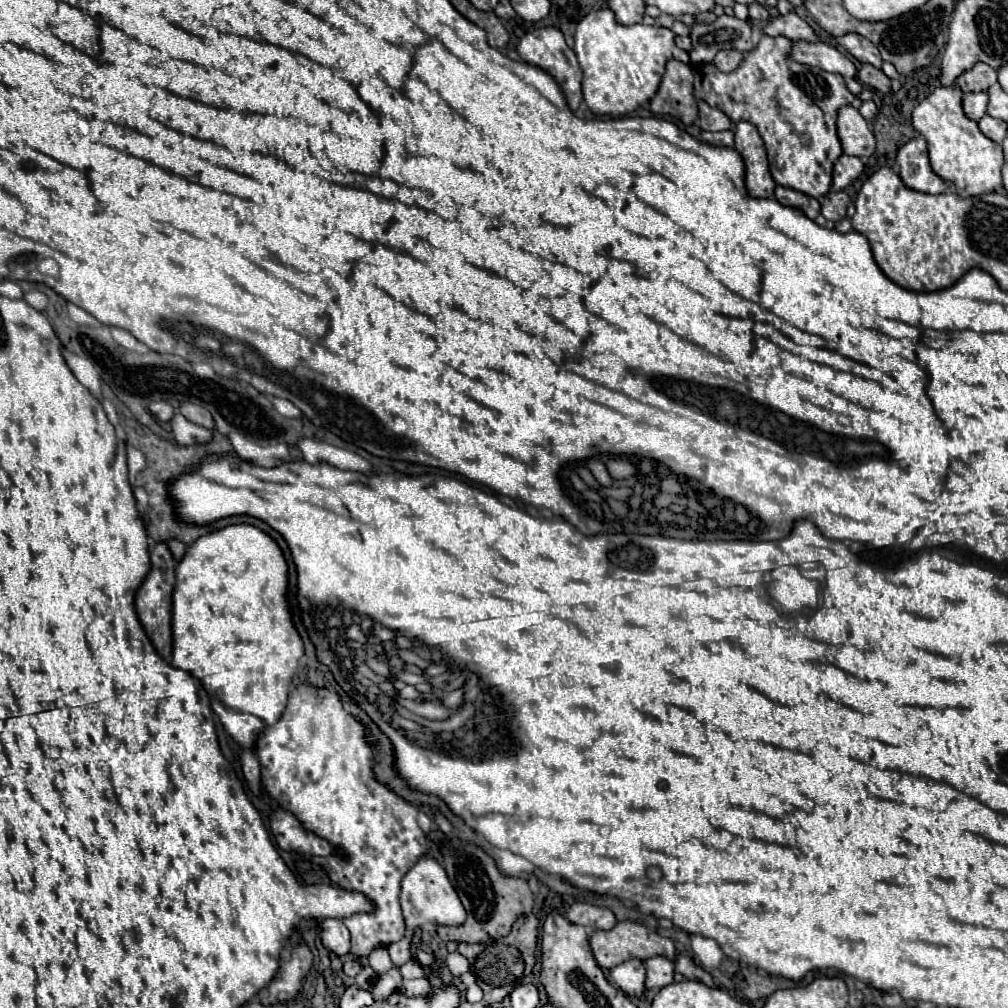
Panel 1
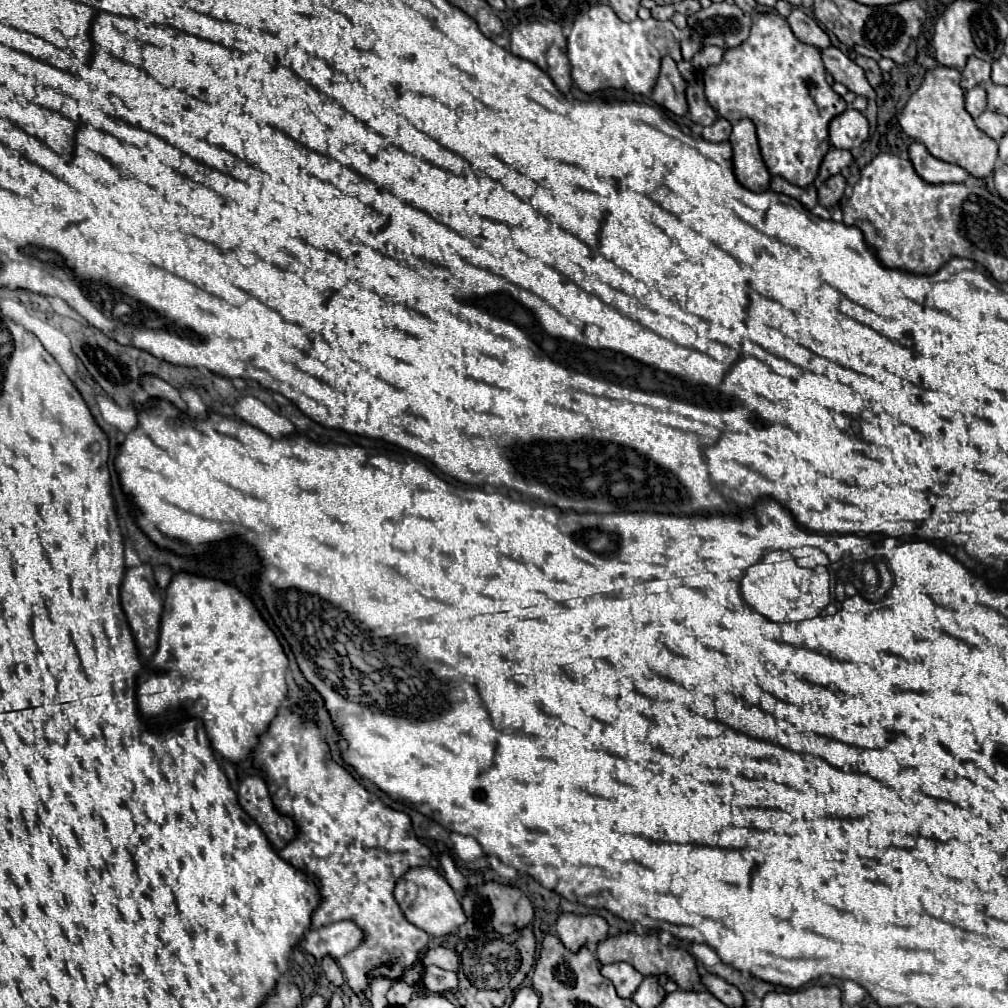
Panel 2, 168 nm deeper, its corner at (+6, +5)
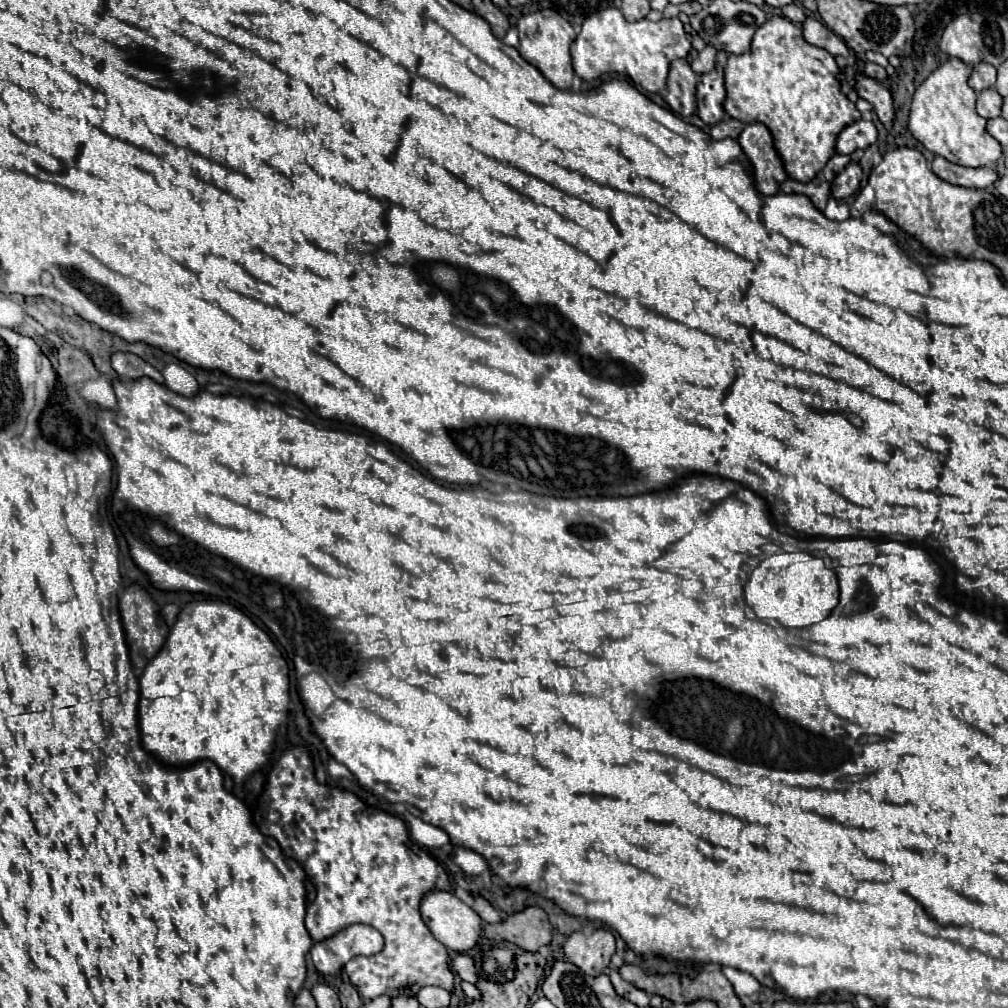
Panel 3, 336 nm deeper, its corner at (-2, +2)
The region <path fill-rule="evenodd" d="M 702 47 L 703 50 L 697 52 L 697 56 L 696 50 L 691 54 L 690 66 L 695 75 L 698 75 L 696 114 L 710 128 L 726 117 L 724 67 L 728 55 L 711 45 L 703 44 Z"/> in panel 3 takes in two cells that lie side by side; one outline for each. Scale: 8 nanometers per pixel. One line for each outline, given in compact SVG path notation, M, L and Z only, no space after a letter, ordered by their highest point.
M703 44L702 47L703 50L697 52L697 56L695 56L696 50L691 54L690 60L691 69L698 77L701 77L702 74L707 74L707 72L711 72L711 70L714 69L718 54L718 51L714 46Z
M718 51L714 69L698 77L696 91L696 114L708 128L721 122L726 117L724 103L726 91L724 85L724 67L728 55L725 51Z

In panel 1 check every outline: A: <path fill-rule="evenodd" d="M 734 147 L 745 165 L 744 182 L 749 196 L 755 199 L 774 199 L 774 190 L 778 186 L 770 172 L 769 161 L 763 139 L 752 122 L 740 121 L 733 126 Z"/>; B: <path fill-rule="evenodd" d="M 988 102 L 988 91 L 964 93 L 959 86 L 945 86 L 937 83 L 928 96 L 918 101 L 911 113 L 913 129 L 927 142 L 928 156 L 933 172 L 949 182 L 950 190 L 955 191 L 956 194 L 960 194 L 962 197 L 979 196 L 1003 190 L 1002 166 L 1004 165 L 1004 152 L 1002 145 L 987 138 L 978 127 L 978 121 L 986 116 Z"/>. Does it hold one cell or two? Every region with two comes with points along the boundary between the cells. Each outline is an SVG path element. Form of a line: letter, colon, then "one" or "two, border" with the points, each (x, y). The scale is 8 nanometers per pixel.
A: one
B: two, border (964, 93), (961, 100), (962, 109), (971, 119), (977, 121)

